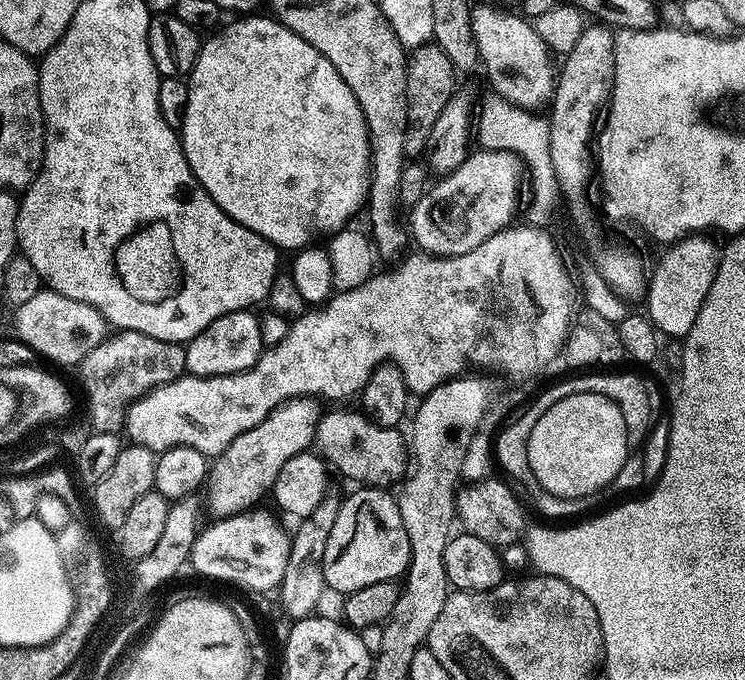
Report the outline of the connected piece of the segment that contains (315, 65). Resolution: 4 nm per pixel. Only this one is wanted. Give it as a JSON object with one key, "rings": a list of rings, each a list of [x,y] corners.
{"rings":[[[248,14],[243,18],[236,18],[233,24],[225,23],[219,30],[213,31],[212,36],[200,45],[200,53],[194,62],[188,81],[188,101],[186,102],[186,114],[182,125],[182,143],[186,162],[190,162],[190,170],[196,175],[196,181],[202,185],[214,198],[223,212],[230,218],[234,218],[242,226],[254,230],[262,239],[275,244],[277,249],[292,248],[291,250],[303,250],[319,236],[331,237],[342,228],[349,227],[352,215],[365,207],[368,198],[368,185],[372,170],[372,141],[368,131],[368,123],[364,120],[362,106],[358,106],[358,98],[342,82],[342,74],[330,66],[330,62],[310,42],[298,38],[286,26],[282,26],[279,20],[271,15]]]}

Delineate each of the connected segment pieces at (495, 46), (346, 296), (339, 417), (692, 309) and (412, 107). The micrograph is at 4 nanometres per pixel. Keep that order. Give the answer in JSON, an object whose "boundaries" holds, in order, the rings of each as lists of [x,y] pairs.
{"boundaries":[[[[477,3],[472,9],[472,33],[476,39],[479,63],[488,71],[488,80],[492,83],[491,91],[509,100],[519,108],[540,110],[551,101],[556,90],[557,65],[552,65],[553,53],[549,52],[546,42],[538,38],[535,23],[529,22],[523,15],[511,16],[508,12],[495,12],[488,4]]],[[[484,245],[476,246],[474,250],[464,255],[456,255],[450,257],[433,256],[431,253],[417,253],[416,256],[405,255],[403,257],[404,264],[400,264],[397,268],[392,268],[389,272],[377,271],[362,286],[351,288],[345,292],[336,292],[323,306],[313,307],[311,310],[305,311],[304,315],[298,319],[291,321],[288,325],[288,333],[286,338],[282,338],[282,342],[265,347],[260,353],[258,362],[253,368],[247,368],[245,372],[235,372],[229,376],[189,376],[187,374],[180,376],[174,382],[164,384],[161,388],[156,388],[153,392],[149,392],[140,400],[136,400],[128,408],[128,419],[126,421],[126,433],[128,432],[128,440],[134,444],[140,444],[147,448],[149,453],[159,454],[165,452],[167,448],[177,448],[178,446],[190,446],[194,450],[198,450],[202,455],[209,458],[215,458],[221,452],[226,450],[226,446],[230,446],[230,442],[234,442],[234,438],[238,438],[238,434],[242,434],[246,430],[250,430],[254,426],[258,426],[258,422],[266,419],[279,404],[283,404],[292,396],[315,396],[323,397],[328,400],[344,400],[347,396],[355,397],[366,386],[366,382],[372,376],[372,371],[379,367],[380,364],[395,364],[399,368],[400,373],[404,376],[404,381],[408,387],[409,393],[425,396],[436,389],[440,384],[444,384],[446,380],[459,377],[470,364],[476,370],[484,369]]],[[[325,411],[321,415],[314,441],[319,455],[350,479],[357,480],[357,485],[385,490],[391,489],[391,484],[399,485],[410,468],[410,448],[405,433],[403,436],[400,428],[378,426],[367,416],[356,412]]],[[[689,234],[676,241],[657,262],[656,269],[651,269],[646,315],[655,324],[657,333],[665,337],[687,336],[690,326],[694,326],[694,318],[698,318],[698,310],[702,310],[702,302],[706,302],[706,294],[710,294],[710,286],[714,286],[714,274],[718,274],[722,248],[706,237],[704,234]]],[[[435,42],[420,45],[419,48],[411,49],[407,57],[408,77],[406,78],[406,98],[408,99],[408,117],[406,118],[406,130],[404,131],[404,154],[408,158],[425,151],[430,138],[430,130],[434,130],[434,122],[438,122],[438,114],[446,110],[446,102],[457,91],[456,68],[446,58],[446,54]]]]}

